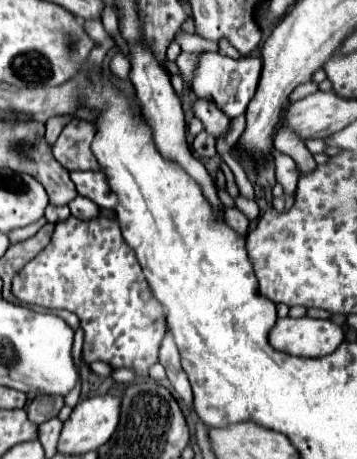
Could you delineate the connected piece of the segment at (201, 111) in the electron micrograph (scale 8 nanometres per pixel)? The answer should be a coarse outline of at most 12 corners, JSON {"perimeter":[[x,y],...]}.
{"perimeter":[[209,99],[193,101],[193,115],[199,117],[205,131],[223,135],[229,117]]}

